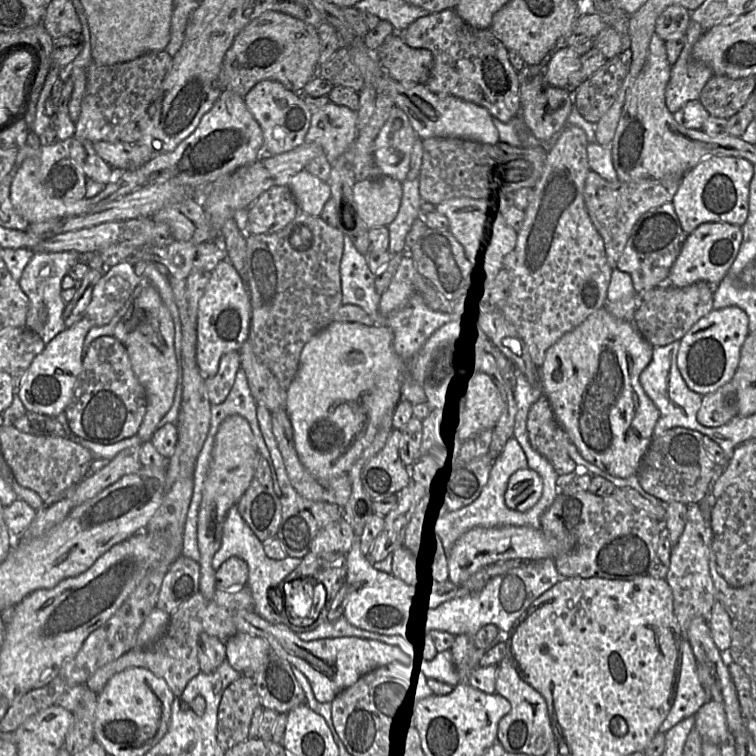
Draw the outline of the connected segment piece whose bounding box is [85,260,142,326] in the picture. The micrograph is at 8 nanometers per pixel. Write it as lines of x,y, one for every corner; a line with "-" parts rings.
124,260
112,266
93,288
85,316
93,322
93,326
108,324
141,284
142,277
136,275
134,264
130,261

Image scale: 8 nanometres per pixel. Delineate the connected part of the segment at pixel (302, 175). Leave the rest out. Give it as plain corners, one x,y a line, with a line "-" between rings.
306,169
294,175
288,187
297,201
300,212
312,216
320,216
325,203
331,198
329,184

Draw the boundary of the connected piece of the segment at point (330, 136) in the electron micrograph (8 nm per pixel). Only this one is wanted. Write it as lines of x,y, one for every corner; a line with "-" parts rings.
329,102
323,108
313,112
305,142
315,142
321,145
328,161
332,164
354,143
358,135
356,123
357,111

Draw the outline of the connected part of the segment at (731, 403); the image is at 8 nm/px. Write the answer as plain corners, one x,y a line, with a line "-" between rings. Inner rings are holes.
732,382
702,397
697,421
706,427
720,427
738,413
738,394

